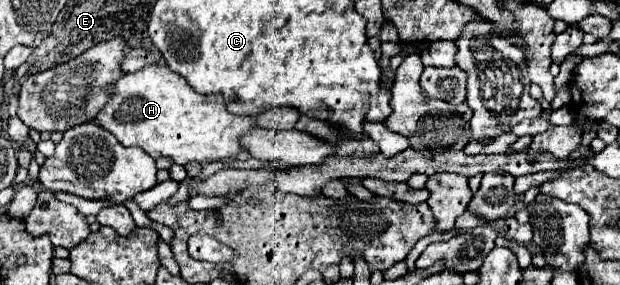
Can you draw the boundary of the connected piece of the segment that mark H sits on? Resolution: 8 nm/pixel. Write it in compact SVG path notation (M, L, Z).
M145 66L139 72L125 74L115 82L115 94L107 102L107 106L97 114L97 122L107 128L123 146L137 146L145 150L149 156L169 156L175 164L187 162L213 162L213 160L233 160L239 152L245 152L241 144L241 136L257 128L255 116L237 116L227 112L223 94L199 94L189 82L169 70L167 66Z

